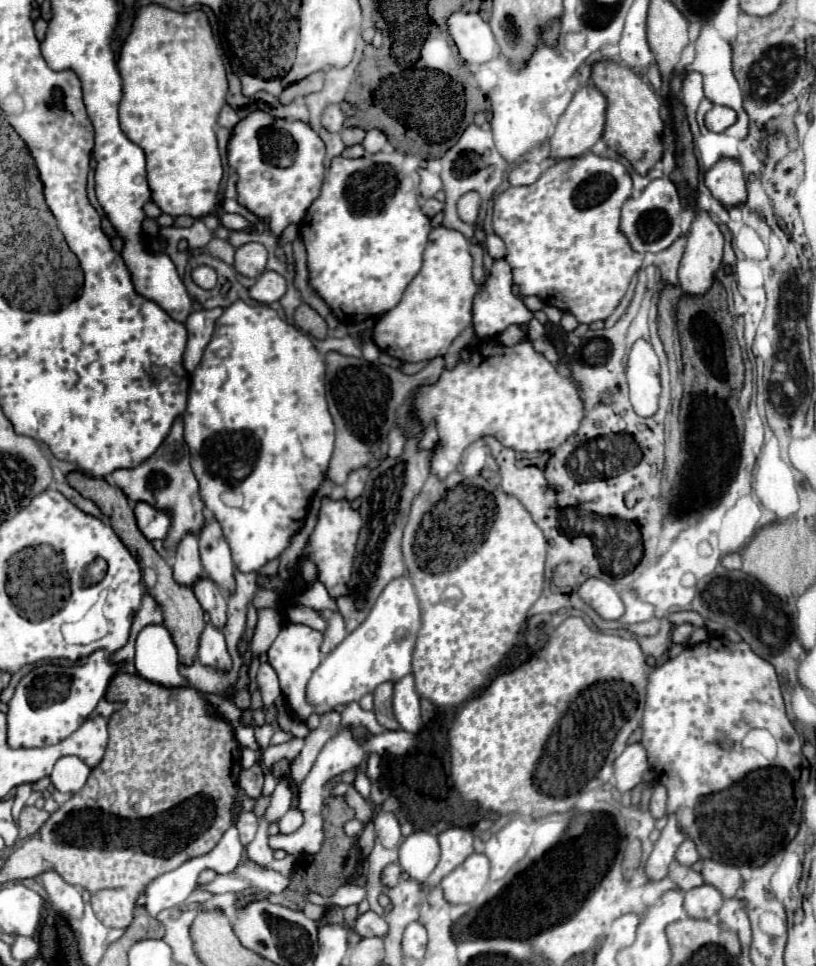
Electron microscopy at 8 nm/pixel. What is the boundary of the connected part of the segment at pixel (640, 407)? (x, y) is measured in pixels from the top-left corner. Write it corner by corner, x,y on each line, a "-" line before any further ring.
639,339
629,353
627,365
627,385
629,399
635,413
643,419
657,413
661,383
659,383
659,359
651,343

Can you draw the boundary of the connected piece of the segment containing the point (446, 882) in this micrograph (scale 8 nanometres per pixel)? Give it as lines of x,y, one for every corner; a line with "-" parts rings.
473,853
441,881
441,889
451,905
471,903
481,893
487,877
489,859
485,855

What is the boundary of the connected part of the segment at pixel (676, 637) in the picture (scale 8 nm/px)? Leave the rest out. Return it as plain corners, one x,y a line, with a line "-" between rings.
689,623
677,625
677,627
673,629
673,643
687,643
691,631
693,631
693,625
689,625

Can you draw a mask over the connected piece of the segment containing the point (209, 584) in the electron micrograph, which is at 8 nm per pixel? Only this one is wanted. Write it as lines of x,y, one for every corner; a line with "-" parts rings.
203,577
195,583
193,593
195,593
197,601
201,603
201,607
209,613
211,625
217,629
223,629
227,623
227,601
225,601
221,589
209,577

